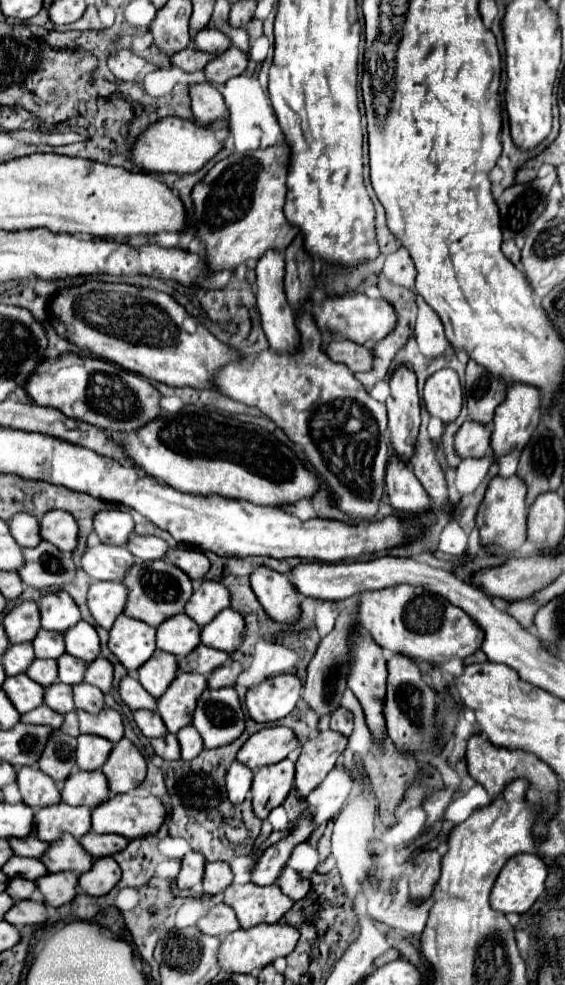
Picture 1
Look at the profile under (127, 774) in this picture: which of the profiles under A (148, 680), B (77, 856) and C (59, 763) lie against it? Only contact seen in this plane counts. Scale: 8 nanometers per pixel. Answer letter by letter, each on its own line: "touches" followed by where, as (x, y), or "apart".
A: apart
B: apart
C: apart

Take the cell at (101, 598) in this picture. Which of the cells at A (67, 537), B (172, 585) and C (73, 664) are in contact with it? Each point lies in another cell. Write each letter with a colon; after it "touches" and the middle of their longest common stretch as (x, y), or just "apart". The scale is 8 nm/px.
A: apart
B: touches (127, 595)
C: apart

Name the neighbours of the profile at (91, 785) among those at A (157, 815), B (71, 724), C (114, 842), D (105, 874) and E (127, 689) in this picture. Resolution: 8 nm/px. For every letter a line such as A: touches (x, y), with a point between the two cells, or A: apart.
A: touches (102, 803)
B: apart
C: apart
D: apart
E: apart

